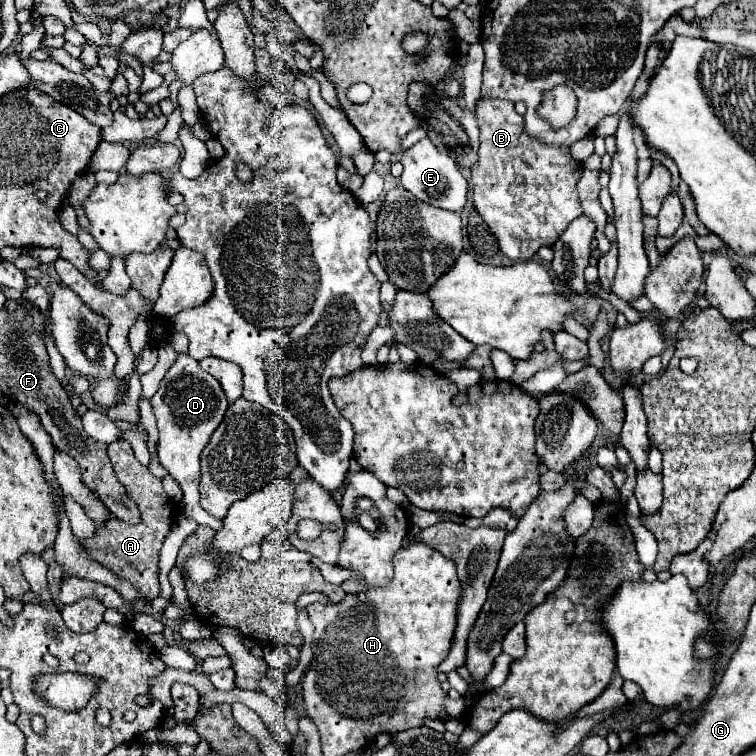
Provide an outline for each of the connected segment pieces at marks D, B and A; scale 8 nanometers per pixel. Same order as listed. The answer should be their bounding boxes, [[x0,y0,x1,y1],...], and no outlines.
[[152,355,228,531],[470,99,582,261],[82,441,178,599]]

